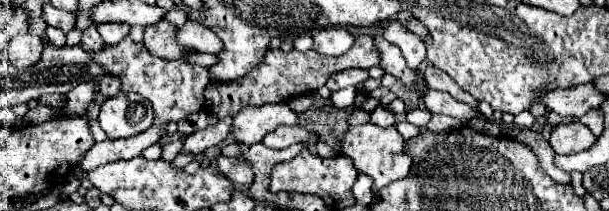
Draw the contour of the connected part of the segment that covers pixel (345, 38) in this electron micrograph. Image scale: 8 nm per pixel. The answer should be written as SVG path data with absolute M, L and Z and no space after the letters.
M328 27L314 35L314 49L322 55L344 55L354 43L354 37L344 27Z

